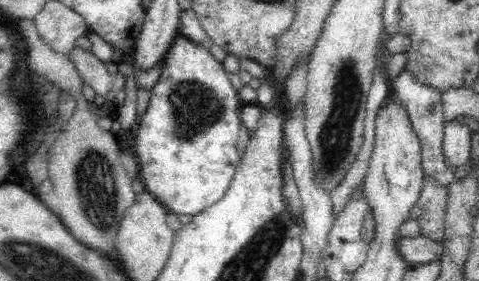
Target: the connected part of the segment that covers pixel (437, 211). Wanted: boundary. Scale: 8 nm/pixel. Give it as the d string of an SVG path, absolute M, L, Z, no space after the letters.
M425 174L417 204L409 213L410 218L419 223L421 235L434 241L442 240L447 207L447 185L442 185L436 177Z

